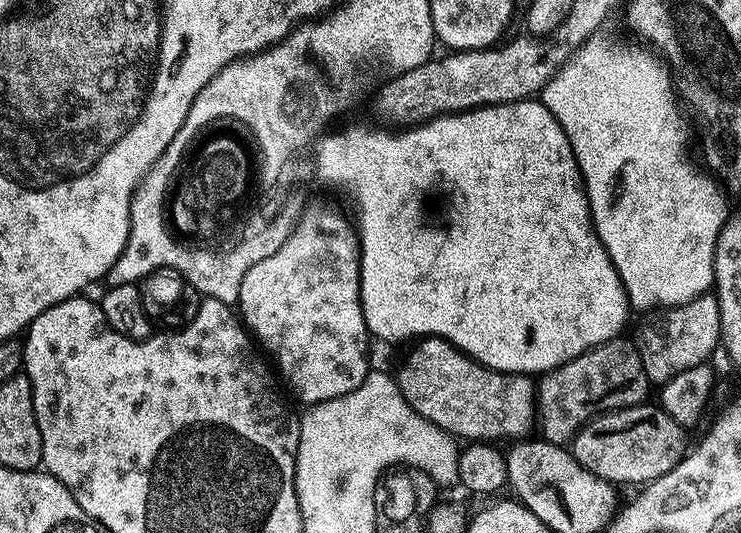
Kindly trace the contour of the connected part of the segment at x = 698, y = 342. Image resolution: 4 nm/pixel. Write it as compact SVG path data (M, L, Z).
M705 294L672 308L648 310L636 328L634 343L642 358L642 370L653 385L663 386L670 378L705 363L721 343L720 307L715 295Z

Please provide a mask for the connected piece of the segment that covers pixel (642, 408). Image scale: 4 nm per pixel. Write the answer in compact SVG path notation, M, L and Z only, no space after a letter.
M645 402L593 416L570 441L572 457L586 470L613 486L647 485L666 475L685 455L685 429L669 418L663 408Z

